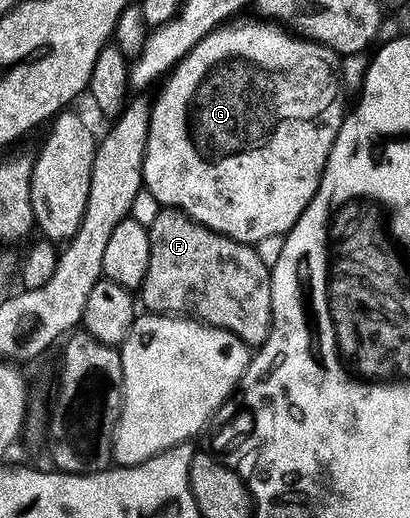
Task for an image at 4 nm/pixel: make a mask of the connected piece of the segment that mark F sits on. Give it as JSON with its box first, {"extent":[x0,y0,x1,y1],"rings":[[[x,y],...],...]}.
{"extent":[139,207,273,345],"rings":[[[161,207],[155,221],[147,225],[147,230],[149,260],[139,288],[139,303],[145,306],[142,308],[146,312],[180,313],[212,327],[227,329],[250,345],[264,343],[273,324],[273,276],[254,244],[241,243],[221,231],[212,231],[176,207]]]}

